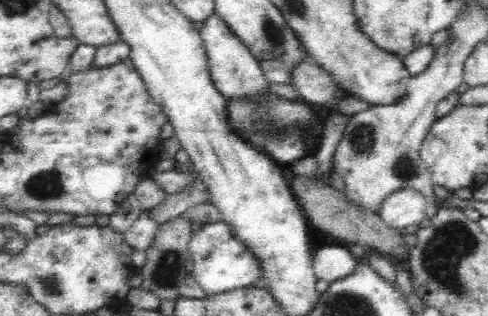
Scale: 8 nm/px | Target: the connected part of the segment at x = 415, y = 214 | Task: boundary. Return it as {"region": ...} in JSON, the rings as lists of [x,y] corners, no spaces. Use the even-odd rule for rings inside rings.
{"region":[[[401,189],[380,202],[377,214],[389,228],[400,230],[425,220],[427,199],[415,189]]]}

